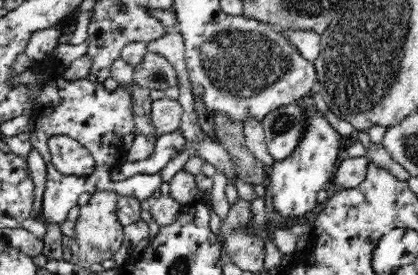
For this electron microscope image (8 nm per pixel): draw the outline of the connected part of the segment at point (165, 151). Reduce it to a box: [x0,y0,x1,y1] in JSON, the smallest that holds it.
[109,130,185,182]

